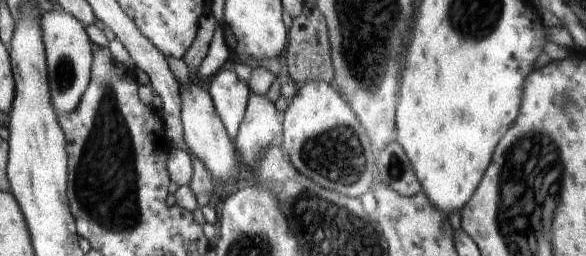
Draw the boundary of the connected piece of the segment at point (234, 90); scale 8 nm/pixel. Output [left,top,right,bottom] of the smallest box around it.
[206,69,251,141]

